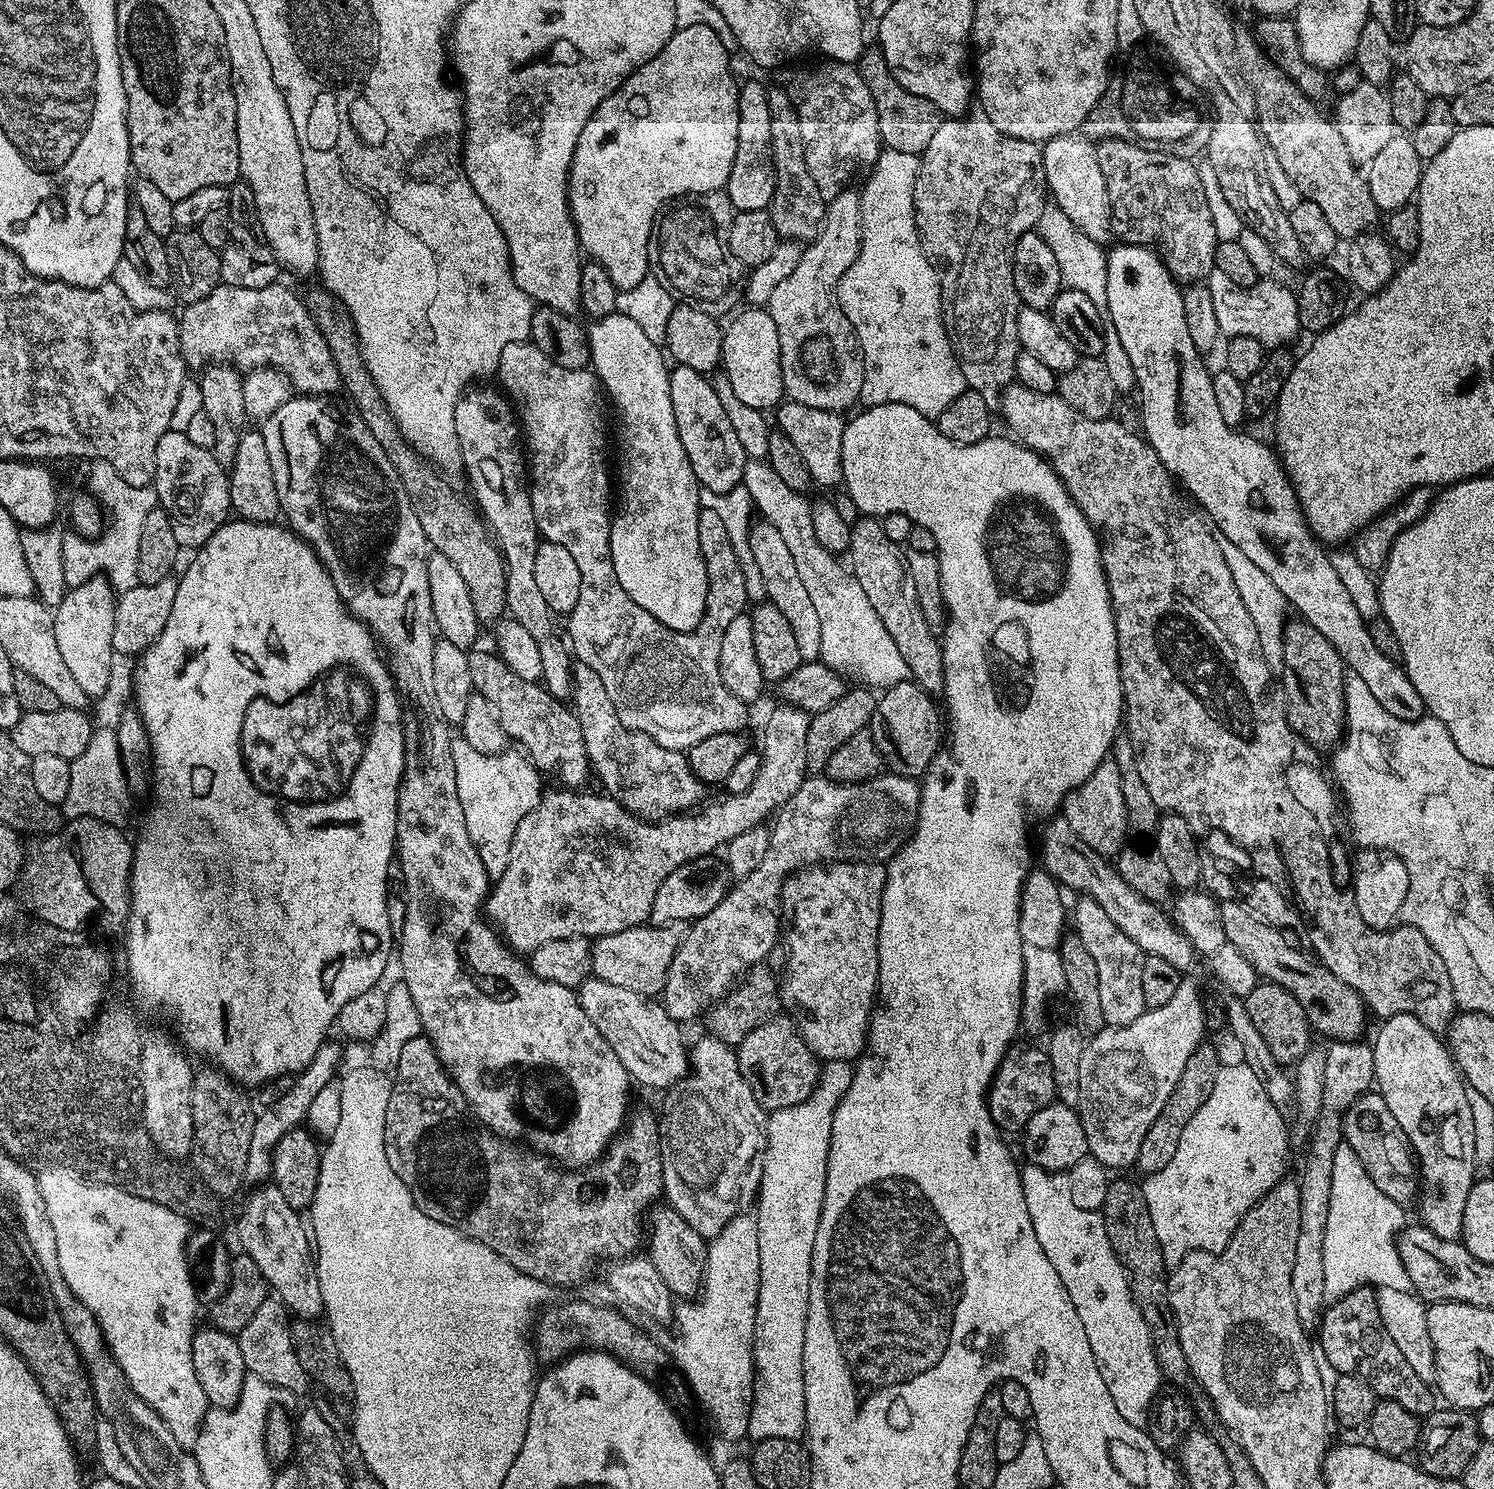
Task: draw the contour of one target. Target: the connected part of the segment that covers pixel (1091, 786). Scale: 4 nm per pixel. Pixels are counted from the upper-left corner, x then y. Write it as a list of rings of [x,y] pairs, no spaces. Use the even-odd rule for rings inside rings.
[[[1109,758],[1090,774],[1090,778],[1084,780],[1082,786],[1078,786],[1071,794],[1064,799],[1062,814],[1066,822],[1070,822],[1070,830],[1086,842],[1096,852],[1105,858],[1112,858],[1121,851],[1120,843],[1124,840],[1124,835],[1129,835],[1130,829],[1126,810],[1120,803],[1120,767],[1115,760]]]

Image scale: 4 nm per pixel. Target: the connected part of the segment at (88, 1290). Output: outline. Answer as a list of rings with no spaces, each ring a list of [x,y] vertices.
[[[45,1167],[39,1173],[38,1183],[42,1194],[42,1202],[46,1202],[46,1214],[50,1218],[50,1226],[54,1226],[54,1238],[58,1240],[58,1266],[66,1286],[96,1315],[96,1321],[99,1322],[100,1329],[104,1332],[104,1339],[112,1357],[116,1359],[116,1363],[124,1371],[124,1375],[128,1377],[128,1382],[136,1396],[145,1400],[166,1422],[166,1426],[170,1426],[170,1434],[174,1434],[174,1438],[183,1448],[191,1449],[198,1442],[200,1426],[210,1409],[210,1405],[206,1394],[202,1392],[202,1387],[198,1384],[198,1379],[195,1377],[194,1363],[191,1358],[192,1336],[198,1328],[197,1322],[195,1323],[198,1297],[192,1279],[192,1269],[188,1262],[190,1221],[182,1214],[176,1214],[174,1210],[170,1210],[166,1206],[160,1206],[158,1202],[138,1198],[121,1188],[111,1188],[105,1184],[93,1184],[66,1168]]]

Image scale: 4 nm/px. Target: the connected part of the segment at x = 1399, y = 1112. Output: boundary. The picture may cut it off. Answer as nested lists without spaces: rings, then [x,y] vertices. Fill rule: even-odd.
[[[1403,1012],[1387,1017],[1381,1024],[1376,1038],[1372,1040],[1374,1086],[1411,1143],[1420,1175],[1418,1205],[1423,1218],[1421,1221],[1440,1238],[1457,1240],[1462,1234],[1466,1198],[1476,1181],[1474,1116],[1470,1109],[1467,1085],[1439,1033],[1430,1030],[1416,1015]]]

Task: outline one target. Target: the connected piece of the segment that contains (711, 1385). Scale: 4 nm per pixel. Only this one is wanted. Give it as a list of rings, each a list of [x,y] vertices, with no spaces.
[[[750,1212],[736,1215],[708,1245],[700,1297],[675,1305],[673,1319],[681,1331],[680,1344],[666,1342],[664,1349],[673,1367],[686,1376],[689,1386],[712,1416],[721,1438],[738,1442],[748,1435],[755,1388],[753,1342],[761,1286],[755,1215]]]

